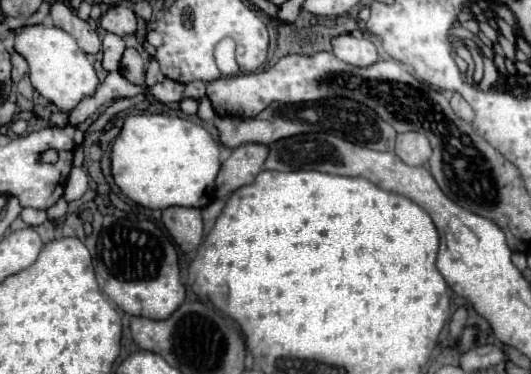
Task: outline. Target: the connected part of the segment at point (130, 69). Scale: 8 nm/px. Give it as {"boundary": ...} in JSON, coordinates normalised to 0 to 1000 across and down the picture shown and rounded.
{"boundary":[[[239,131],[232,158],[228,158],[228,195],[258,227],[269,227],[269,201],[273,201],[273,168],[269,152],[258,142],[258,131]]]}

